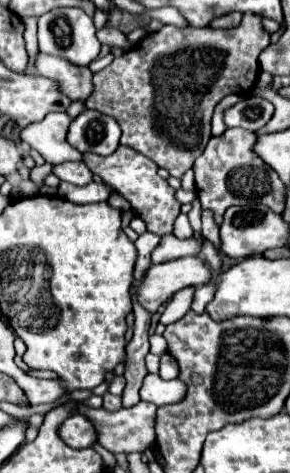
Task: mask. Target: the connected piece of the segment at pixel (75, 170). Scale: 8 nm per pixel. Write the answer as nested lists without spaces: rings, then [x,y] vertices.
[[[61,163],[53,169],[53,173],[61,181],[67,181],[67,183],[73,183],[73,185],[79,185],[79,187],[93,181],[93,173],[89,171],[89,167],[85,163]]]

